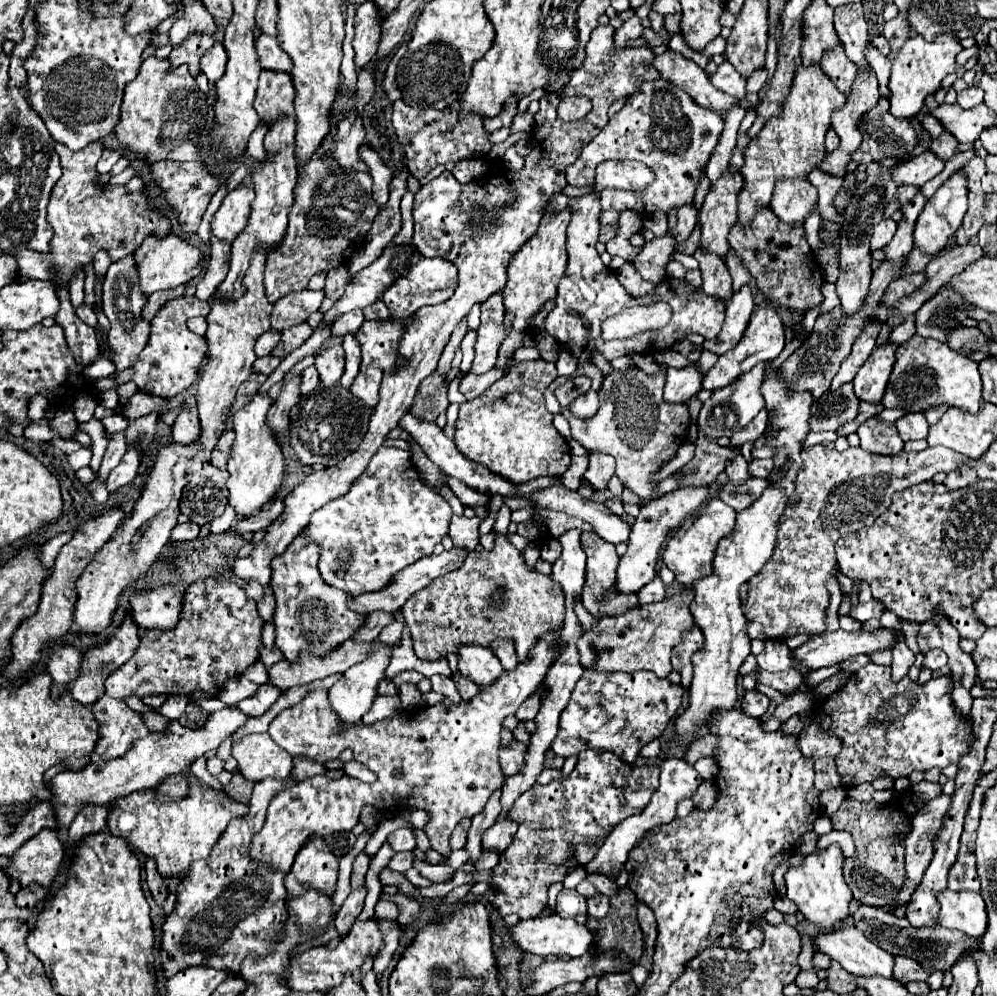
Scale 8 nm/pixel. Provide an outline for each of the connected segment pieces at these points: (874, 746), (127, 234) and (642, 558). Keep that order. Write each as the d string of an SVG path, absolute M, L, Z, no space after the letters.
M869 663L867 667L861 667L859 671L851 673L849 681L841 689L831 693L825 701L819 701L819 705L813 709L821 727L835 733L843 741L843 749L835 759L837 771L843 777L843 785L855 787L867 781L875 781L877 777L883 775L897 779L907 777L913 771L925 773L933 767L943 769L951 763L959 763L961 757L971 749L973 721L971 717L961 717L957 713L957 707L951 701L951 691L953 691L951 675L943 675L927 681L925 685L919 685L909 677L905 677L905 681L901 683L893 683L891 669L875 663Z
M55 143L55 151L61 157L63 175L53 187L47 207L47 221L53 227L53 241L49 253L21 251L17 253L17 271L27 279L51 279L69 287L77 269L85 269L93 263L95 253L107 251L111 261L119 261L131 255L145 237L169 235L167 219L159 219L149 211L147 195L127 193L123 187L109 187L95 181L97 163L103 153L103 145L91 143L83 151L71 151L61 143Z
M679 487L659 499L649 501L647 505L641 507L639 517L635 519L635 525L631 527L631 535L629 535L629 547L627 553L623 555L619 569L617 569L617 591L621 593L637 593L643 585L647 585L653 577L657 577L655 571L655 563L659 557L659 551L663 547L663 541L667 539L667 535L671 535L673 529L677 529L683 519L687 515L691 515L697 507L701 507L705 501L709 499L709 487Z

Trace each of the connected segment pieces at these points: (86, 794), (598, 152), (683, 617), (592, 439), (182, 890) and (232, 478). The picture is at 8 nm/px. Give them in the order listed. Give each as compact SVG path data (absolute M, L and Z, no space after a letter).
M225 707L217 713L211 713L201 729L189 729L183 727L179 721L171 721L171 727L165 733L149 733L147 737L137 739L133 743L133 749L123 757L111 761L95 759L89 767L81 771L61 771L51 779L51 801L55 803L59 837L67 841L67 829L73 817L77 817L77 809L81 809L81 805L109 805L117 797L127 797L141 789L153 789L167 775L181 773L207 751L215 751L223 739L231 737L247 721L249 717L245 717L245 713L241 713L237 707Z
M659 79L641 85L641 91L627 99L625 107L609 119L603 131L581 151L579 159L569 165L565 179L573 187L593 185L595 167L607 159L635 159L653 169L657 179L643 191L643 207L647 213L669 213L681 205L691 205L697 185L705 175L715 145L723 133L723 117L699 107L685 91Z
M685 587L681 593L675 593L673 597L667 597L659 603L641 605L635 607L619 617L605 617L601 619L593 631L585 633L579 641L579 653L581 653L581 665L585 669L597 669L597 671L639 671L647 669L653 671L657 677L667 677L671 673L671 651L677 643L681 643L681 637L685 629L693 629L693 613L689 609L693 601L693 589Z
M631 367L627 371L613 371L605 375L599 389L601 407L593 419L579 419L569 411L573 399L587 389L557 389L555 395L561 405L561 415L571 425L571 435L591 453L607 453L617 459L617 477L623 487L633 491L641 501L655 497L659 481L651 481L651 475L659 473L687 439L691 417L687 405L671 405L663 399L665 367L659 375L645 375L641 369Z
M273 777L255 783L253 797L249 801L249 815L233 819L227 831L219 837L205 863L195 861L191 865L191 871L179 883L177 905L175 911L165 919L161 937L161 959L167 977L173 977L175 973L191 965L229 969L235 975L239 973L241 961L249 953L269 953L269 943L283 929L287 917L287 891L283 885L285 875L273 869L261 869L249 857L247 845L251 837L261 831L261 825L265 823L267 805L283 787L285 781L277 781Z
M257 393L245 409L241 409L233 415L235 445L233 445L233 455L229 459L229 465L227 465L227 471L229 471L227 489L231 493L229 505L235 509L235 513L241 519L253 517L267 503L271 503L283 485L285 459L283 459L281 447L279 447L273 431L265 425L269 407L271 407L271 399L267 395Z

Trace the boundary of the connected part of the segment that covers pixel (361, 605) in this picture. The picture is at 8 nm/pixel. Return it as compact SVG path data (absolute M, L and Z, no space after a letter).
M451 547L449 551L443 551L441 555L429 555L429 557L421 557L421 561L415 561L413 565L405 567L401 573L397 573L397 577L393 577L393 581L387 585L387 589L379 589L379 591L373 591L373 593L363 593L359 597L353 597L349 601L349 607L359 611L359 613L371 613L371 611L377 611L377 609L383 609L383 611L389 611L389 613L395 613L397 609L401 609L405 605L405 601L417 593L419 589L423 589L425 585L429 585L429 581L433 581L433 577L441 577L449 571L455 571L463 565L465 561L465 551L463 549L457 549L457 547Z

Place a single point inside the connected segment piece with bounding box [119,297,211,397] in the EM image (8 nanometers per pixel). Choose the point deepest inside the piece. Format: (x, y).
(169, 364)

